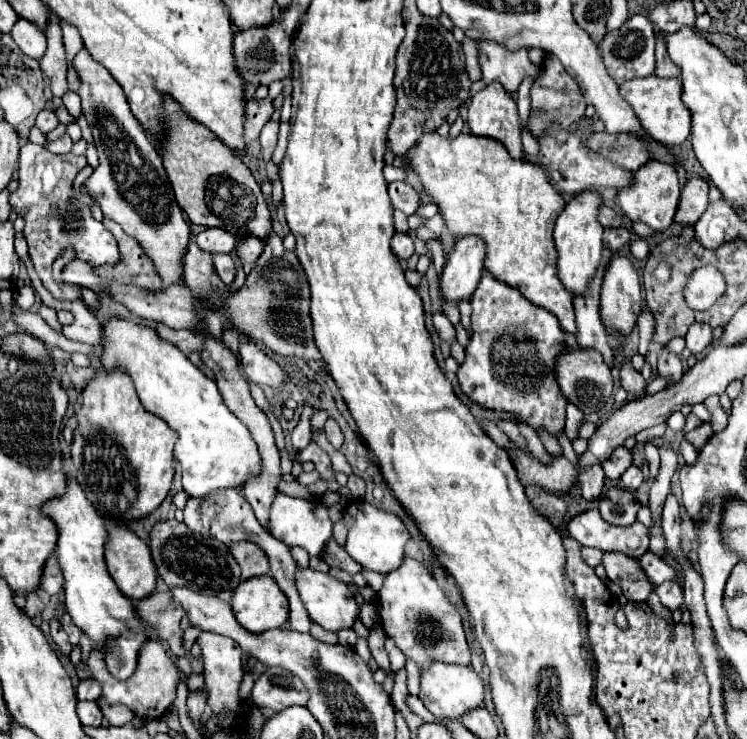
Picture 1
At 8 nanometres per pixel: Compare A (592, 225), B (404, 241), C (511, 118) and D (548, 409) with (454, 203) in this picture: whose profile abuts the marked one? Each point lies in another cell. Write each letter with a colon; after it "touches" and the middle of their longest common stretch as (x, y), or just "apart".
A: touches (554, 254)
B: apart
C: touches (499, 141)
D: touches (526, 298)

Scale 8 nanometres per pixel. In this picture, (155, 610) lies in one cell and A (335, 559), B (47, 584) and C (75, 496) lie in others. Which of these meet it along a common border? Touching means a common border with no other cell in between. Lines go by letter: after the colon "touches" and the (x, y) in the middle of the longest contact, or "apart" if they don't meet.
A: apart
B: apart
C: touches (137, 614)

